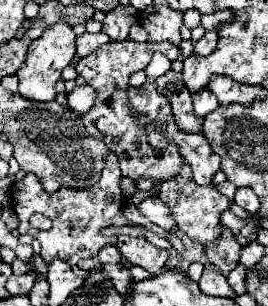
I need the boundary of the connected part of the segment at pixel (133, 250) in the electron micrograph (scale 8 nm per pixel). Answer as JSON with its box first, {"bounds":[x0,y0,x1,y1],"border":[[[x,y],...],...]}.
{"bounds":[117,236,169,274],"border":[[[117,236],[117,248],[119,252],[137,266],[143,266],[145,270],[149,270],[151,274],[161,272],[161,268],[165,266],[169,254],[167,250],[161,250],[157,246],[153,246],[151,242],[147,242],[145,238],[131,238],[131,236]]]}

